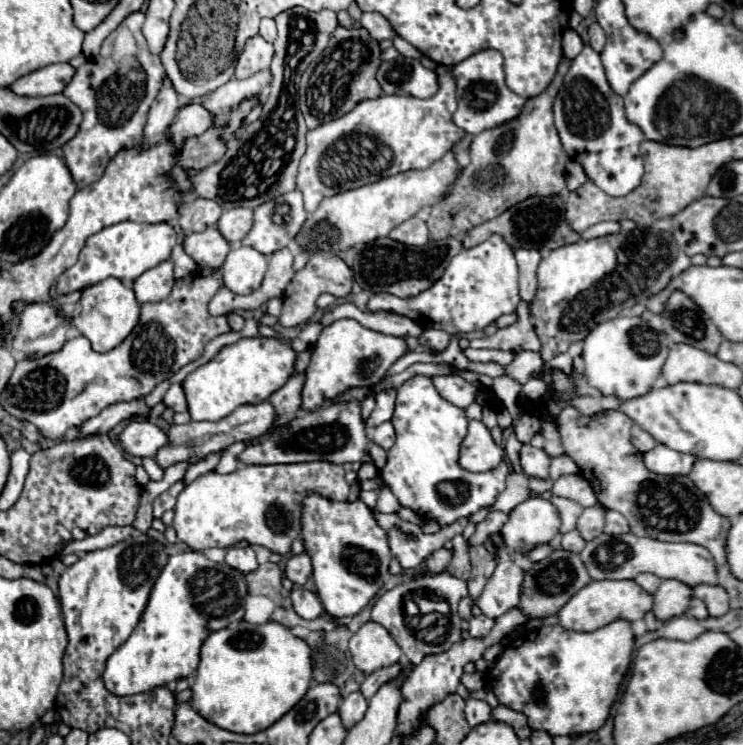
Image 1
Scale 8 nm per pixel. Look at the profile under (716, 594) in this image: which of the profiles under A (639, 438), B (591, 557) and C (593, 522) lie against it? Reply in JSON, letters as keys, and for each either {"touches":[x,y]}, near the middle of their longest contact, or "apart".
{"A":"apart","B":{"touches":[705,582]},"C":"apart"}

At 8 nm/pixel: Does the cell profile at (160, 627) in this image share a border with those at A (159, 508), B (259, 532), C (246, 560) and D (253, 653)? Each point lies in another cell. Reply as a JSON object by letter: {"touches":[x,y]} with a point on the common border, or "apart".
{"A":"apart","B":{"touches":[193,550]},"C":{"touches":[234,568]},"D":{"touches":[207,636]}}

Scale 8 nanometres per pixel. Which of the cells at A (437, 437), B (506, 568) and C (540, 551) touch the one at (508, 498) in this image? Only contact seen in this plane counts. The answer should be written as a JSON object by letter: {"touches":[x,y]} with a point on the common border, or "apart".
{"A":{"touches":[504,489]},"B":"apart","C":"apart"}

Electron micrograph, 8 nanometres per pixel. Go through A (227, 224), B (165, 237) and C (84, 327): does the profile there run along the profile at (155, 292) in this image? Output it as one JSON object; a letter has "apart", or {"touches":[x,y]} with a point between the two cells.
{"A":"apart","B":{"touches":[147,270]},"C":{"touches":[135,296]}}

